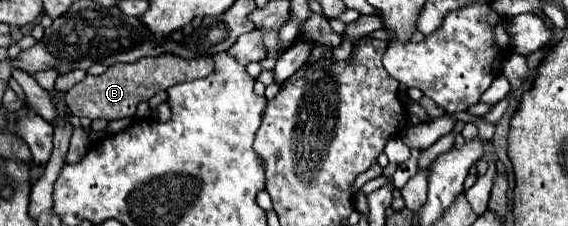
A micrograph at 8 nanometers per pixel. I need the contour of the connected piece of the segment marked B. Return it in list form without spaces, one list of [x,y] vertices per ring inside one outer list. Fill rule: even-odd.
[[[162,53],[158,57],[142,57],[136,63],[126,63],[126,65],[114,65],[100,77],[86,75],[84,81],[74,85],[64,101],[72,115],[76,117],[88,117],[88,119],[122,119],[122,117],[132,117],[136,113],[136,107],[140,101],[148,101],[152,95],[158,91],[166,91],[172,85],[192,81],[192,79],[202,79],[214,71],[214,61],[212,57],[198,57],[198,59],[182,59],[178,55]]]

